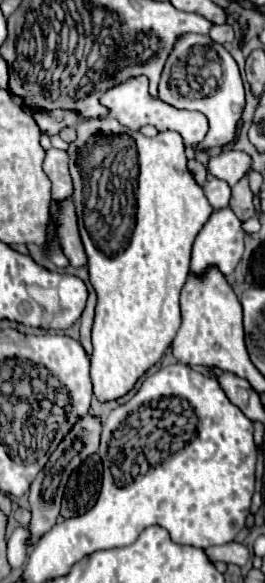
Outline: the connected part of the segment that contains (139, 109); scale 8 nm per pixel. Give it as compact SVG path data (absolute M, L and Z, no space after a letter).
M139 76L139 78L127 78L127 82L121 82L121 84L115 84L111 86L101 98L99 98L101 106L107 108L107 118L115 118L119 120L123 126L127 126L129 130L141 130L143 126L151 124L155 126L159 132L165 132L165 130L175 130L183 136L183 142L185 142L185 148L187 150L193 150L203 138L205 138L205 126L207 126L207 118L199 112L193 112L193 110L179 110L179 108L173 108L173 106L167 106L167 102L163 102L161 98L155 98L149 94L149 82L147 78Z

